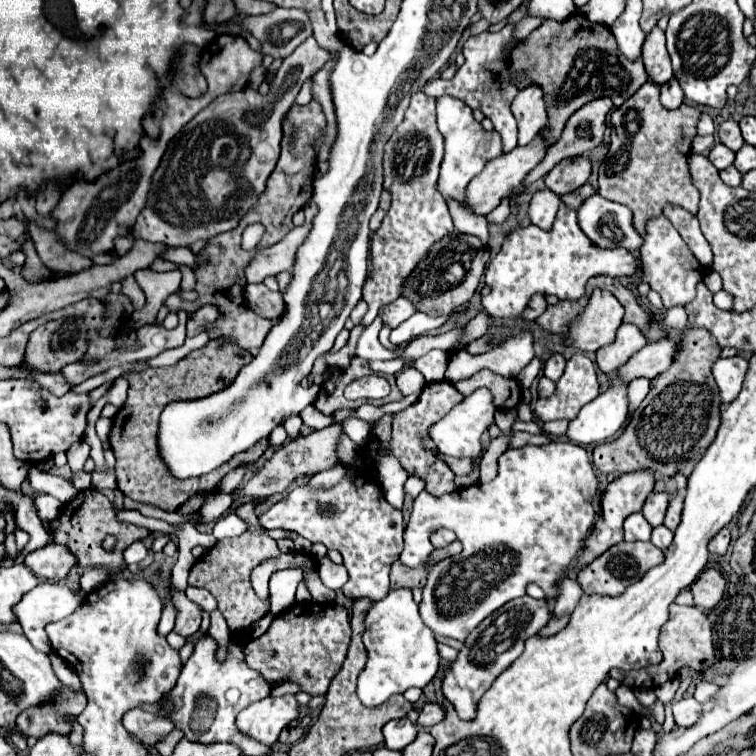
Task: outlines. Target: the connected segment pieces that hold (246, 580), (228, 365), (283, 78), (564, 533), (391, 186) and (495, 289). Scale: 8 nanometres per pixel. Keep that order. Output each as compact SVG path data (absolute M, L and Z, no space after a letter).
M244 503L242 507L236 509L236 513L250 523L248 531L242 533L240 537L226 537L226 539L216 541L214 549L206 551L194 563L194 567L190 571L190 577L188 577L190 585L204 587L216 597L218 609L226 617L228 627L230 627L232 633L240 633L242 629L250 627L252 623L260 621L262 617L268 614L270 610L269 598L262 600L262 604L259 604L259 598L256 598L252 583L250 583L250 571L260 561L264 561L268 557L276 557L280 553L278 547L276 547L276 541L262 533L262 527L258 525L258 517L252 513L252 503Z
M208 341L202 349L196 349L188 353L184 359L180 359L172 367L160 367L160 369L144 369L144 371L130 371L128 381L128 399L124 403L124 409L120 409L114 415L114 425L110 431L110 447L116 457L116 479L118 489L142 503L158 505L164 511L176 511L182 507L192 495L198 493L212 493L218 491L218 485L226 473L246 463L246 459L234 457L232 461L224 463L220 469L214 469L212 473L206 473L198 479L176 479L164 459L160 457L158 449L158 423L160 413L164 407L172 401L194 401L208 397L212 393L218 393L232 385L238 371L252 361L252 355L246 349L240 349L238 345L224 343L224 341Z
M310 35L290 57L286 57L272 79L270 91L260 95L252 87L218 97L202 109L170 141L158 169L146 205L136 221L136 237L166 247L186 247L198 239L230 231L240 217L258 201L272 173L282 139L282 121L288 115L302 83L314 77L334 55L320 47Z
M548 443L542 447L526 445L522 449L508 449L500 457L500 471L490 483L476 483L464 489L456 489L442 497L422 491L414 499L414 509L404 531L404 551L400 561L404 565L424 565L432 553L432 543L428 533L432 529L452 529L458 541L464 545L460 555L438 561L428 571L428 581L424 585L424 597L420 603L422 621L438 635L454 637L464 641L472 629L478 627L490 613L500 609L504 603L526 595L528 583L538 583L546 597L556 597L556 585L564 577L566 567L578 557L584 547L584 539L594 525L594 509L590 499L598 489L598 479L590 465L588 453L580 445Z
M416 93L404 115L404 121L384 145L384 189L390 191L392 205L370 243L372 271L362 289L362 299L368 303L368 311L360 321L362 327L368 327L376 319L380 307L400 297L404 277L408 277L420 257L428 253L432 241L448 237L448 233L454 231L446 201L436 189L442 157L444 139L436 127L436 99Z
M560 205L554 227L550 233L536 229L534 225L514 229L506 235L500 253L490 261L486 269L486 285L490 293L482 297L482 307L494 317L520 317L526 303L534 293L556 295L558 299L580 299L584 285L590 277L632 277L640 273L638 259L626 249L600 249L584 237L578 229L576 211Z

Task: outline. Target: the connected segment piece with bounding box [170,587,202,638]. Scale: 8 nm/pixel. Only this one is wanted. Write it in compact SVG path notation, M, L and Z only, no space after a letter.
M170 587L170 591L172 591L174 603L178 607L178 619L176 619L174 631L188 638L199 630L202 620L201 610L194 603L188 601L188 597L184 595L184 591L178 591L174 587Z

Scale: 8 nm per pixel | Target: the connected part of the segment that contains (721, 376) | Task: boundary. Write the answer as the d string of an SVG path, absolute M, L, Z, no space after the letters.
M738 355L730 357L730 359L718 359L712 365L712 375L714 375L714 381L720 389L720 403L722 405L730 405L738 397L746 369L748 369L748 361Z

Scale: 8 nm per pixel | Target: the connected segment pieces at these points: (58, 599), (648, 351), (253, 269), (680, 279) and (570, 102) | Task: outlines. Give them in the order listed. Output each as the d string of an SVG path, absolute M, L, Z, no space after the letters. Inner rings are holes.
M46 581L22 597L20 605L16 605L16 617L30 643L38 651L48 653L52 647L48 645L44 625L72 615L80 603L82 597L78 597L76 589L70 589L64 583Z
M672 337L660 343L648 343L616 371L616 377L620 377L624 383L630 383L640 377L654 379L658 373L668 369L674 355L676 355L676 339Z
M308 201L304 205L306 223L302 227L294 227L288 237L284 237L280 243L260 249L252 261L246 265L246 281L248 283L262 283L270 275L278 275L280 271L292 271L292 261L296 257L296 249L300 247L300 241L308 235L308 229L312 225L312 217L316 215L316 203Z
M662 213L658 217L648 219L646 231L640 235L642 247L640 247L640 261L642 261L642 281L646 281L664 303L664 309L672 309L676 305L688 305L694 297L696 283L704 279L704 267L696 257L692 257L688 245L680 237L680 233L672 227L670 219Z
M572 15L562 23L546 20L536 27L516 45L508 71L516 77L514 83L518 89L538 85L544 91L548 123L540 135L548 147L558 141L568 117L588 101L610 97L614 107L620 107L648 81L642 61L628 61L618 51L616 39L608 29L592 29L592 23L582 15ZM518 75L526 77L520 79Z

